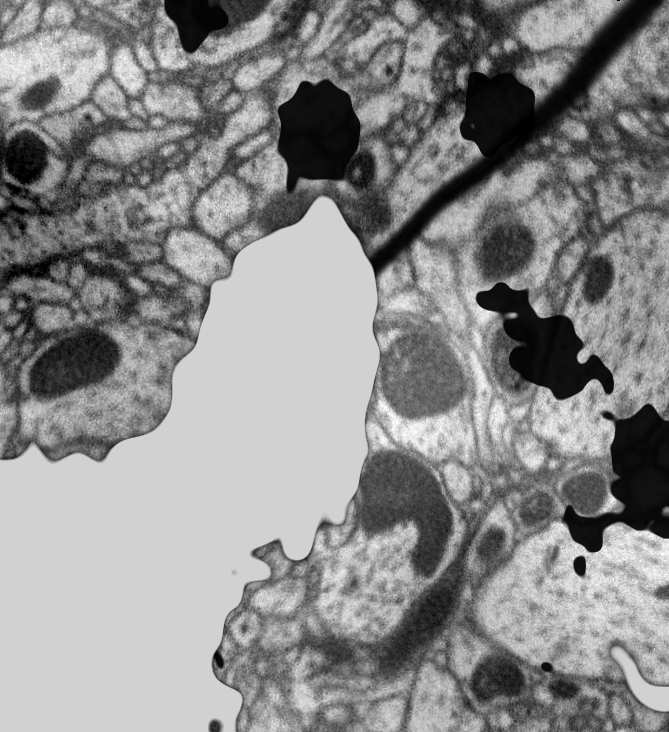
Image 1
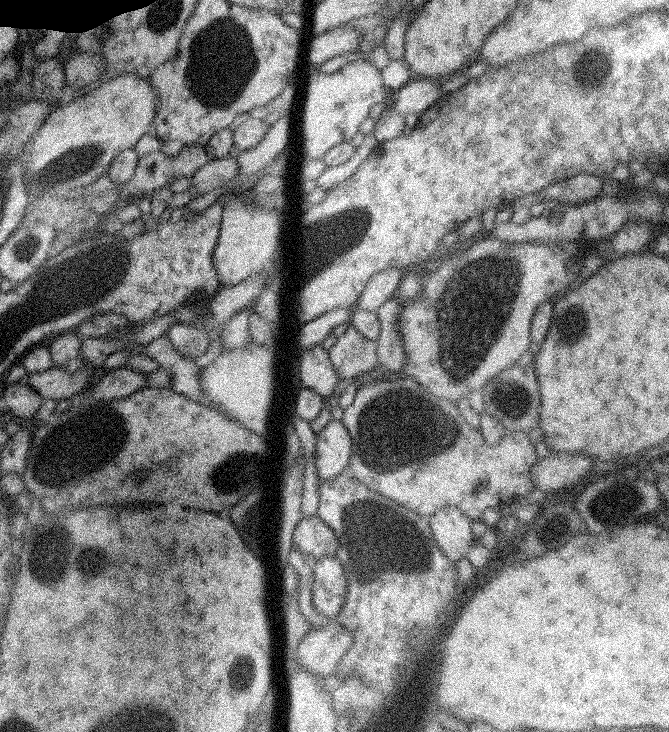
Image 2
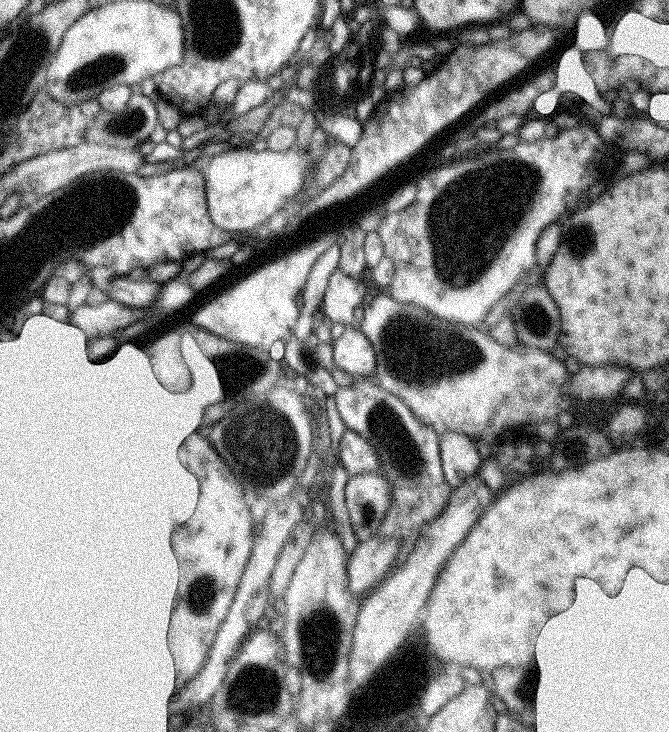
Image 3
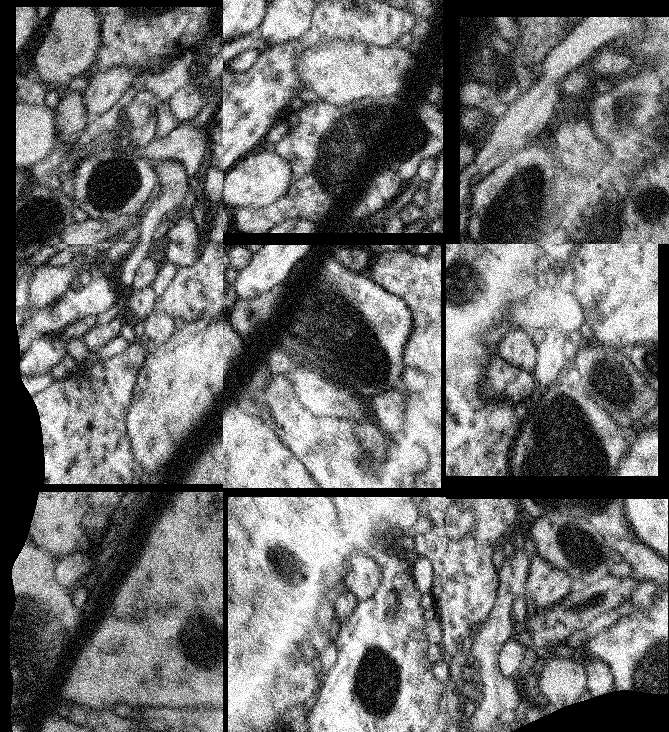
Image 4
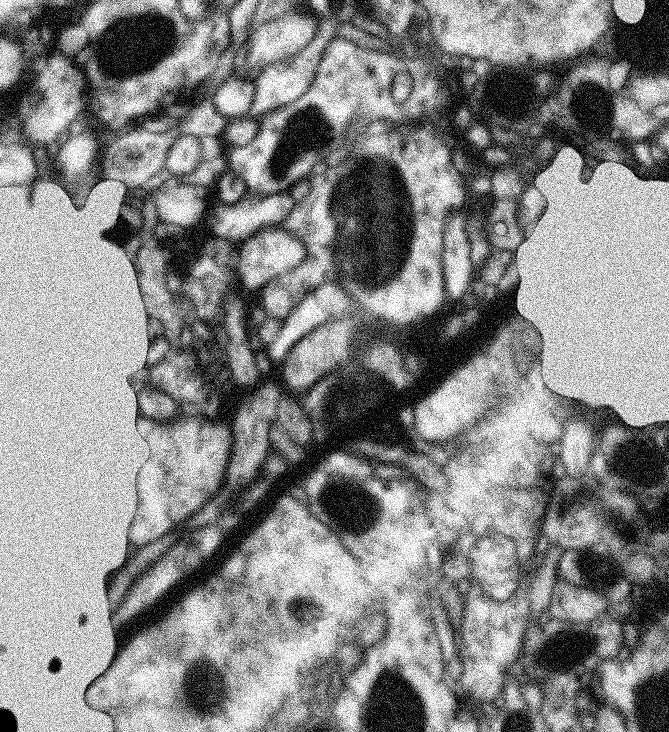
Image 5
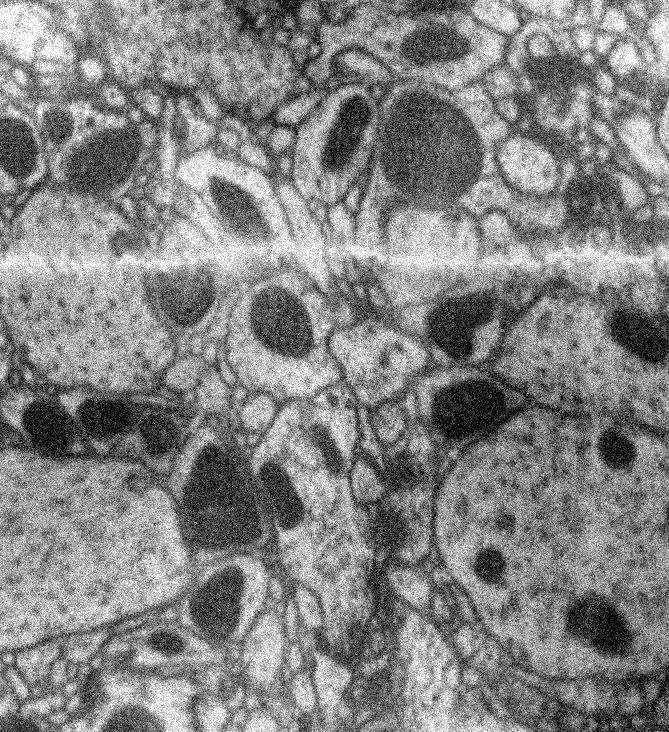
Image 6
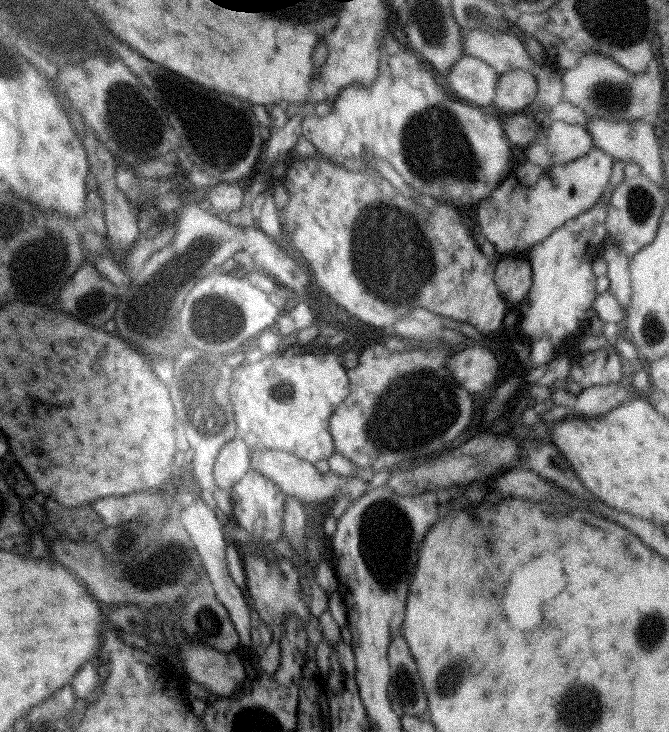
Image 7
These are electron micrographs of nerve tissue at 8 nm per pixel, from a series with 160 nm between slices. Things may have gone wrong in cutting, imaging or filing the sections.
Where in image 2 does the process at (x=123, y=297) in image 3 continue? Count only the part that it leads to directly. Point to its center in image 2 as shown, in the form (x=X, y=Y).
(x=185, y=373)

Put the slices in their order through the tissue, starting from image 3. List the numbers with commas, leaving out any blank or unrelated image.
3, 2, 1, 6, 4, 5, 7

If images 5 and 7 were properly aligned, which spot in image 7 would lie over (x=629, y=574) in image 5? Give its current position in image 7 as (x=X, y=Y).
(x=177, y=644)

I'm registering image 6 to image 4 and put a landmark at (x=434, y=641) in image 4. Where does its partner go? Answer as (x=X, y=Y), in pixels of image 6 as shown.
(x=368, y=675)

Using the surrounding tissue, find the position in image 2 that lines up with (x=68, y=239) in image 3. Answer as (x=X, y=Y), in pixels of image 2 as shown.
(x=75, y=294)

